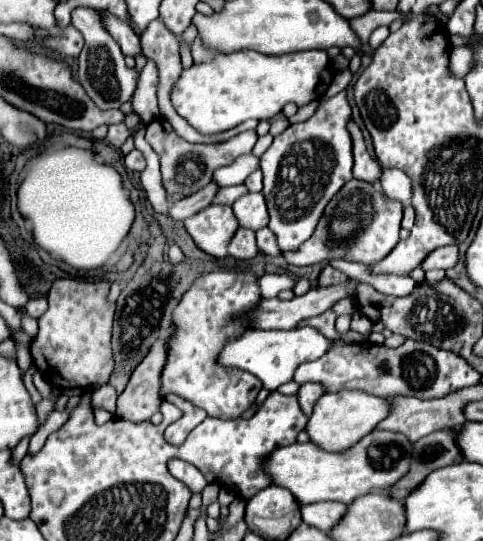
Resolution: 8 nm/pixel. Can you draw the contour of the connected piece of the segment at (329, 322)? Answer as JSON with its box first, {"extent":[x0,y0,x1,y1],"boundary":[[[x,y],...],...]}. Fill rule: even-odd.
{"extent":[299,310,337,338],"boundary":[[[327,310],[323,312],[321,316],[315,316],[315,318],[309,318],[307,322],[301,322],[299,326],[311,326],[319,332],[323,332],[323,336],[327,338],[337,338],[337,332],[335,332],[335,312],[333,310]]]}

